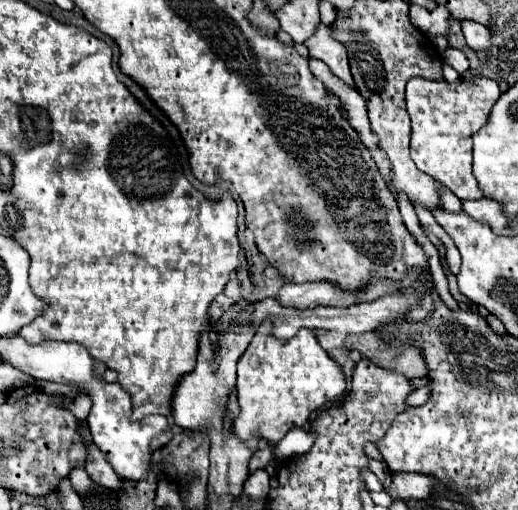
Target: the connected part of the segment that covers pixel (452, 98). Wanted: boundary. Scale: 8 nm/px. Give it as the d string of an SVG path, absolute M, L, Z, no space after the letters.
M415 76L407 82L407 112L411 116L411 158L417 168L431 178L439 180L447 188L451 188L461 200L479 200L483 198L483 190L479 188L473 172L471 172L471 136L487 124L493 104L499 100L499 86L495 80L487 76L471 76L459 78L449 84L445 80L427 80Z

